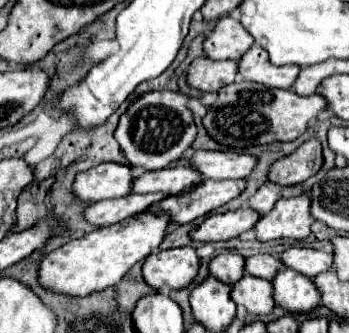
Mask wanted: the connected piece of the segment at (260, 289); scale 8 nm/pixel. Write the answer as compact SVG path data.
M244 275L240 283L232 285L230 297L236 305L244 305L250 315L270 315L274 309L272 283L252 275Z

